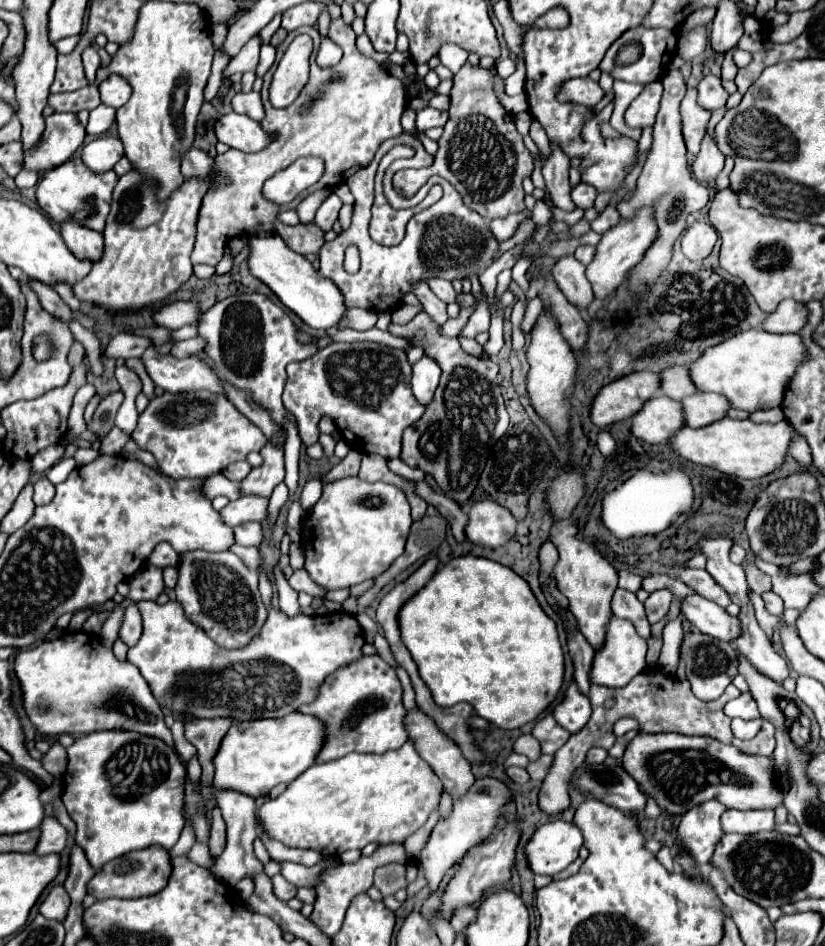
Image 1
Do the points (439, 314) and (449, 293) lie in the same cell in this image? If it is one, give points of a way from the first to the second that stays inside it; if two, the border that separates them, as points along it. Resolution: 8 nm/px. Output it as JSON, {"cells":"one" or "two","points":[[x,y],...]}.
{"cells":"two","points":[[427,283],[429,285],[429,288],[431,289],[431,292],[433,292],[433,294],[437,296],[437,298],[440,298],[446,305]]}

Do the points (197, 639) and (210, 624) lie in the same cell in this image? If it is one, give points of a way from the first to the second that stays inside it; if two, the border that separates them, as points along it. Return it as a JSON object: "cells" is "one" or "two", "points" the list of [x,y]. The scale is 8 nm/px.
{"cells":"two","points":[[178,602],[183,609],[184,615],[196,627],[201,628],[207,636],[210,636],[211,640],[215,641],[215,644],[227,650],[243,647]]}

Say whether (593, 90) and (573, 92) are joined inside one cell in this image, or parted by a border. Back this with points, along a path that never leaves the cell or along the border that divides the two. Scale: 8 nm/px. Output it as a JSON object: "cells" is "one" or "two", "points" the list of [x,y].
{"cells":"one","points":[[578,97]]}

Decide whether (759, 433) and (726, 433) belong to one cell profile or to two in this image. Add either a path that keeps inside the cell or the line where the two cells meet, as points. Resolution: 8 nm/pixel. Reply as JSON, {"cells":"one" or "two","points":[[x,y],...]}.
{"cells":"one","points":[[743,438]]}

